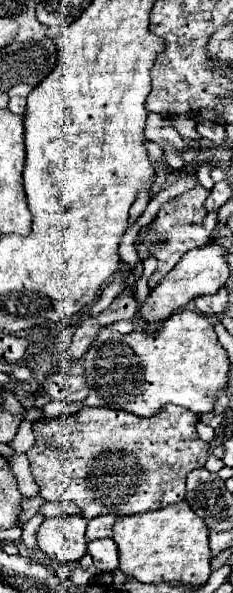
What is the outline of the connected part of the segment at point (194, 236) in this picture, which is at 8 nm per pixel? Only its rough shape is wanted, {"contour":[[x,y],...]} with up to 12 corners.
{"contour":[[204,186],[160,206],[148,228],[166,244],[134,246],[140,262],[158,260],[148,286],[178,264],[182,254],[208,244]]}

